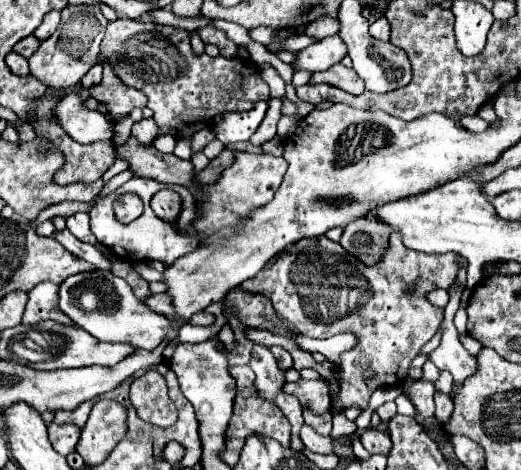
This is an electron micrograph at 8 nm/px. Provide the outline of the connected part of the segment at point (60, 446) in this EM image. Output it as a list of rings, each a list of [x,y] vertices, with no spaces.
[[[48,424],[48,438],[58,454],[70,454],[76,448],[80,430],[76,424]]]

